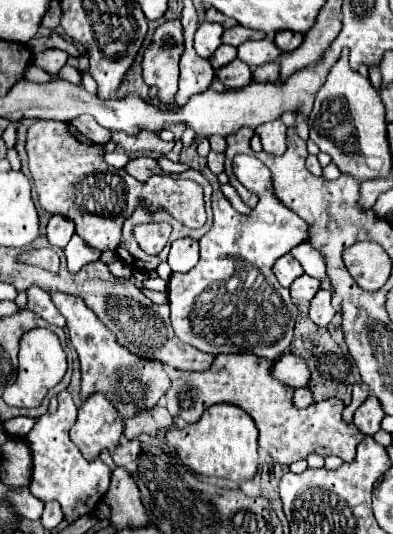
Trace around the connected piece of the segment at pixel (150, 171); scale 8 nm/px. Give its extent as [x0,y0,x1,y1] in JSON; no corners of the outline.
[125,157,163,183]

